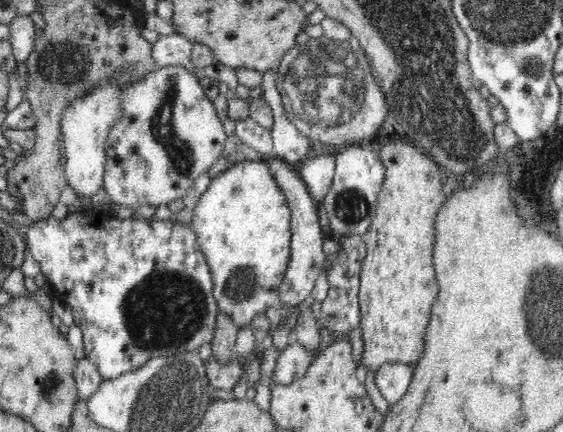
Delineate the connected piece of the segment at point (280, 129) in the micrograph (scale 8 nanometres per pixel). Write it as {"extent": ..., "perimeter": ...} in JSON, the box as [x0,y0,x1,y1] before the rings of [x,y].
{"extent":[271,118,310,163],"perimeter":[[[278,118],[271,130],[273,154],[276,157],[289,163],[307,159],[310,140],[289,119]]]}

